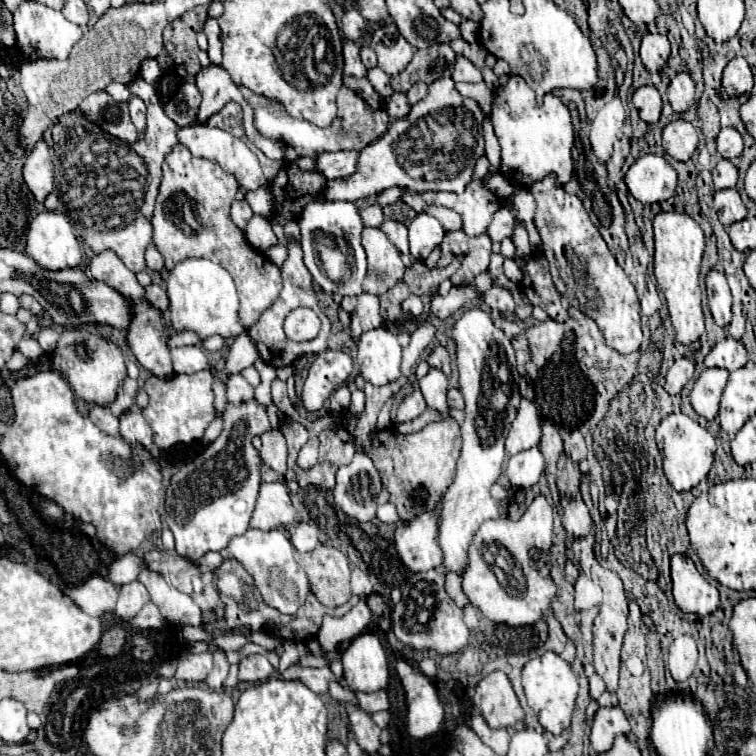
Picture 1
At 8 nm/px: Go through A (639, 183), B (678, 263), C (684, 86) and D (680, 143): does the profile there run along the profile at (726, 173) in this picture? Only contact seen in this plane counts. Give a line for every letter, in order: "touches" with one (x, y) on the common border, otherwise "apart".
A: apart
B: apart
C: apart
D: apart

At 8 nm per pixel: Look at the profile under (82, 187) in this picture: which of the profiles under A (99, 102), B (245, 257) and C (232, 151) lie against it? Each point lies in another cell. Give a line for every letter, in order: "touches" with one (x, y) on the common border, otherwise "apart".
A: touches (106, 131)
B: touches (158, 191)
C: touches (175, 135)

